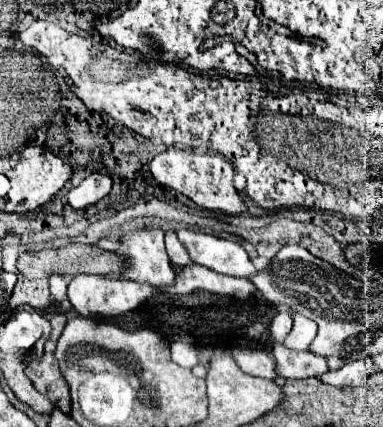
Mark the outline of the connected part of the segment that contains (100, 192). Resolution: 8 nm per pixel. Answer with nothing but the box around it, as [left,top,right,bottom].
[67,173,111,211]

